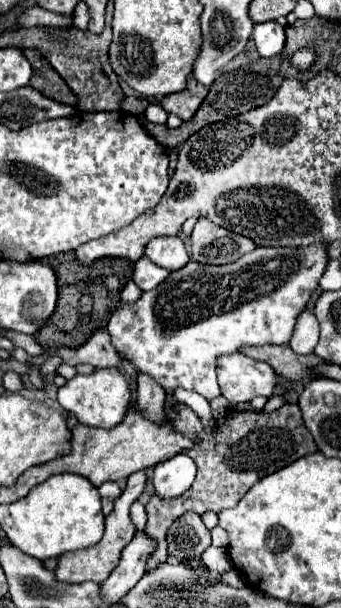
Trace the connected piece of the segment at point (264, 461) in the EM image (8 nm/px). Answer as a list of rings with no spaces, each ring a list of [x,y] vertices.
[[[176,402],[170,406],[170,410],[176,412],[176,416],[170,418],[172,428],[192,440],[198,440],[198,444],[184,450],[184,454],[192,456],[192,460],[196,462],[198,474],[196,474],[194,484],[182,496],[172,498],[172,500],[162,500],[162,498],[152,496],[146,502],[148,524],[146,524],[144,532],[156,542],[156,550],[152,552],[152,558],[148,558],[146,572],[152,572],[160,562],[168,560],[170,554],[168,554],[168,544],[166,544],[166,530],[184,512],[192,510],[196,514],[204,514],[204,512],[212,510],[218,514],[224,508],[232,508],[260,478],[318,450],[312,434],[308,434],[308,428],[302,422],[298,404],[284,404],[282,408],[268,412],[268,414],[228,410],[224,424],[214,426],[212,434],[208,434],[204,430],[196,412],[192,408],[188,408],[186,404]]]

